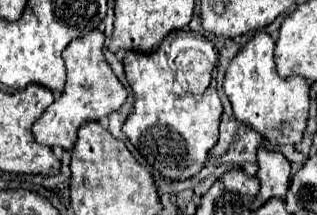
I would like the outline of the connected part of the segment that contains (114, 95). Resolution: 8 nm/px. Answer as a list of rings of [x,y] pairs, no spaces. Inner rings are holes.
[[[94,29],[86,33],[84,37],[74,39],[62,53],[66,69],[68,69],[68,79],[64,91],[56,97],[56,101],[42,113],[42,117],[34,123],[34,137],[38,143],[46,147],[62,147],[62,149],[72,149],[76,143],[76,131],[82,123],[86,121],[96,121],[102,115],[110,115],[118,111],[126,103],[126,89],[118,81],[118,77],[112,73],[110,65],[104,59],[102,53],[104,47],[104,33],[100,29]]]

